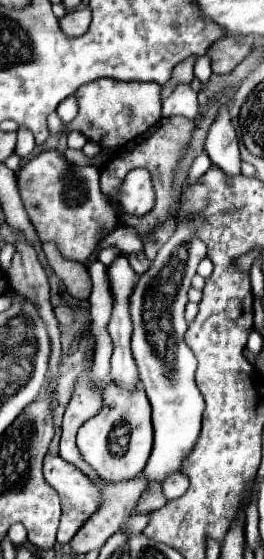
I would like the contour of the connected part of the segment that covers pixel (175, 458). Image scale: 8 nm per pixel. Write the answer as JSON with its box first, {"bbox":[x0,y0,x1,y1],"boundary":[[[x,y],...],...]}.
{"bbox":[131,223,205,501],"boundary":[[[177,223],[173,237],[159,249],[155,261],[151,263],[151,269],[141,275],[131,295],[131,351],[139,367],[139,379],[151,403],[151,419],[155,429],[153,451],[141,473],[147,479],[147,487],[141,493],[139,501],[145,497],[151,483],[163,485],[163,481],[171,473],[181,471],[183,461],[195,447],[201,433],[205,399],[195,385],[197,361],[183,341],[183,335],[187,331],[187,321],[183,313],[191,279],[197,273],[197,265],[205,257],[205,253],[205,245],[195,237],[195,233],[183,223]]]}

